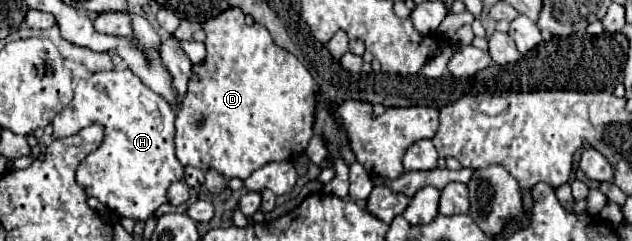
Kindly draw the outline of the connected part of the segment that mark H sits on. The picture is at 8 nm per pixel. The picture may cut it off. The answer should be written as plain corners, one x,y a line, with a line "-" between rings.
120,67
112,71
96,71
88,79
78,79
74,89
74,101
68,109
60,111
52,121
54,139
76,135
90,123
104,127
102,145
90,153
76,169
76,181
86,191
86,195
96,197
106,207
110,207
120,217
130,217
134,221
146,221
162,203
168,203
166,191
170,183
182,181
184,165
178,163
174,155
174,119
176,113
162,95
148,89
130,69

